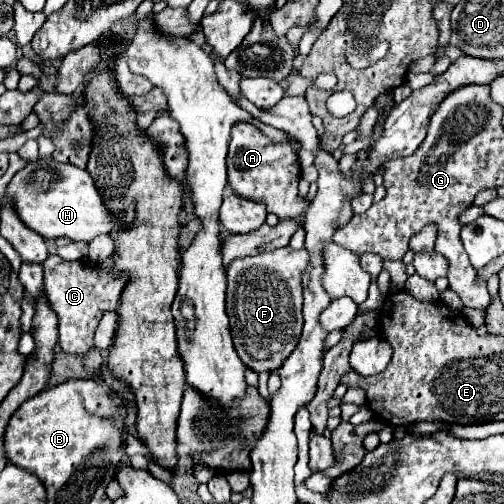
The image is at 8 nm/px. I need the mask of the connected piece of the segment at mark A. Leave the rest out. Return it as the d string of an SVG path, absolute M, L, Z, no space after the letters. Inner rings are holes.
M237 122L231 132L229 156L227 156L227 174L233 192L241 194L247 200L263 202L267 212L275 214L279 220L299 220L307 208L307 202L299 198L297 182L301 176L299 158L289 144L275 142L267 138L257 126L249 122Z

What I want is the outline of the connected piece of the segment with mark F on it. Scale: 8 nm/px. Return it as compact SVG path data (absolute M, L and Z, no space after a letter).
M285 246L235 260L227 266L227 316L239 358L253 372L275 372L297 346L303 328L301 274L307 268L307 250Z

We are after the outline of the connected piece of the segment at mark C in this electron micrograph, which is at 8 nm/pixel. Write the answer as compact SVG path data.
M49 256L43 262L45 272L45 294L49 298L51 308L59 316L59 344L61 350L67 354L87 354L91 348L95 348L93 336L99 326L101 316L111 310L117 312L121 292L125 284L129 282L127 274L115 276L105 266L91 266L87 262L67 262L59 256Z

